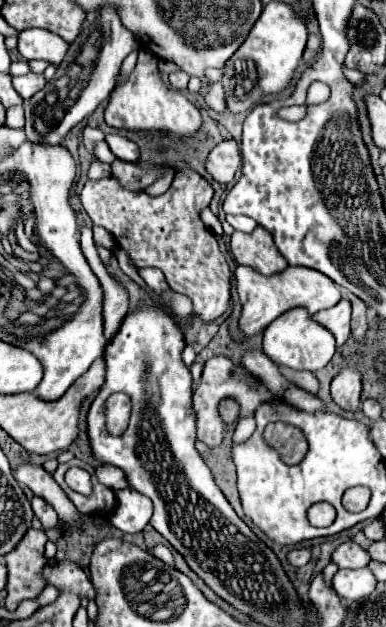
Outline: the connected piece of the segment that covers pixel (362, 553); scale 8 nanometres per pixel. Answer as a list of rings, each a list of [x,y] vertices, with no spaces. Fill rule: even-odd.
[[[350,540],[334,550],[332,562],[336,562],[340,568],[364,568],[370,562],[370,554]]]

